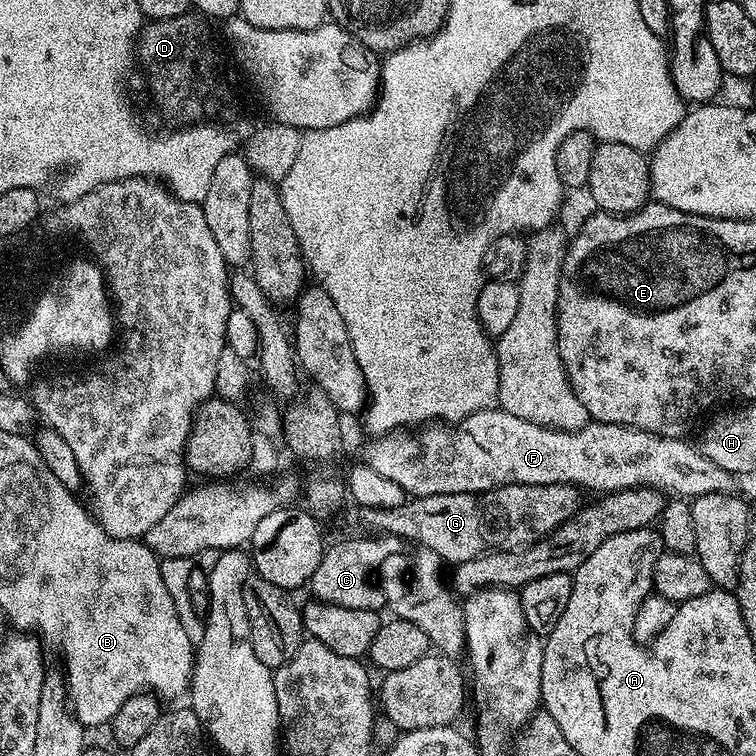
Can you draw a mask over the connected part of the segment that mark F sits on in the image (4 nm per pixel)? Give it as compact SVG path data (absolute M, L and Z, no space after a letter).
M493 406L481 412L470 414L466 419L457 420L451 426L441 426L439 423L432 422L427 426L421 427L419 430L397 430L389 432L386 436L377 436L369 439L369 441L369 444L364 448L363 463L368 464L370 470L374 470L374 474L382 474L382 478L390 478L390 482L398 482L398 486L402 486L405 494L412 498L429 496L430 494L489 492L495 488L510 486L511 484L571 484L580 490L589 488L590 491L596 492L592 494L607 494L617 492L618 490L630 490L631 488L653 488L659 492L671 494L676 498L695 498L702 494L735 493L737 491L736 483L738 483L734 473L730 470L722 470L722 466L717 466L715 462L710 462L710 458L706 458L706 454L700 451L695 443L687 444L687 439L684 438L655 436L637 428L628 428L625 424L598 424L595 422L590 422L585 428L577 432L563 432L562 430L538 426L534 422L526 422L526 418L514 418L514 414L505 412L499 406Z

